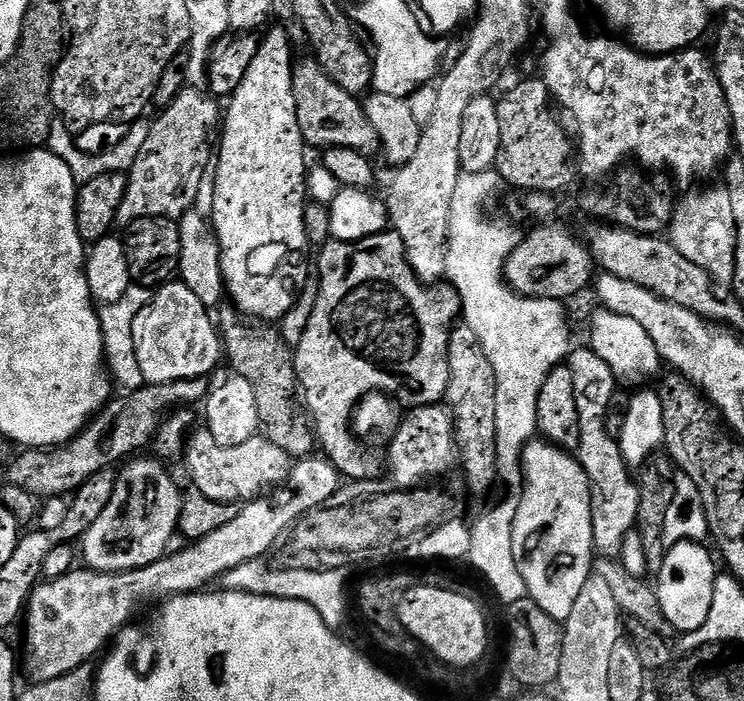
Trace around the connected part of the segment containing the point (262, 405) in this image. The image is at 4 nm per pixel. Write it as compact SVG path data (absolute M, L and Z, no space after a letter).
M227 307L219 309L220 320L218 316L218 333L222 341L222 352L226 360L232 363L231 371L237 376L246 378L246 382L254 386L254 399L258 406L260 423L259 435L274 442L274 446L279 446L281 450L286 450L286 454L290 457L307 457L310 452L308 449L310 420L302 411L301 405L297 401L297 405L292 401L298 396L293 347L284 343L279 327L249 322L235 307Z

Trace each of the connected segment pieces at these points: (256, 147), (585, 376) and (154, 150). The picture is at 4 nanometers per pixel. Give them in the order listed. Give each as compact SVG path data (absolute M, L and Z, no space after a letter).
M283 27L274 28L268 37L260 40L258 54L254 54L242 84L227 101L228 108L226 104L226 115L222 120L224 137L220 140L220 152L218 148L220 161L214 164L216 185L212 188L210 215L210 223L220 243L224 287L230 300L232 296L231 303L245 317L259 318L264 322L280 322L295 306L297 293L307 280L310 261L310 245L303 222L306 205L306 145L302 130L298 130L292 93L294 47Z
M590 346L573 347L566 363L570 374L574 374L574 402L580 419L578 459L592 487L592 547L597 557L616 558L626 534L636 527L640 505L640 485L624 461L619 439L604 429L604 421L609 419L612 401L617 395L618 381L610 366L606 366Z
M192 86L185 87L172 104L159 113L160 117L151 121L146 146L142 146L142 154L138 154L134 166L126 173L128 185L122 206L118 206L117 225L127 226L138 218L179 221L197 207L204 175L210 172L208 158L214 154L213 149L212 152L208 149L208 131L222 120L221 105L219 108L211 95L201 92Z

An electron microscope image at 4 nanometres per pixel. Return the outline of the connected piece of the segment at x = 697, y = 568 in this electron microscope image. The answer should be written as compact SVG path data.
M682 541L681 544L667 549L662 562L662 570L654 580L662 614L666 622L670 622L672 629L680 634L698 630L711 612L718 568L706 548L703 543Z

